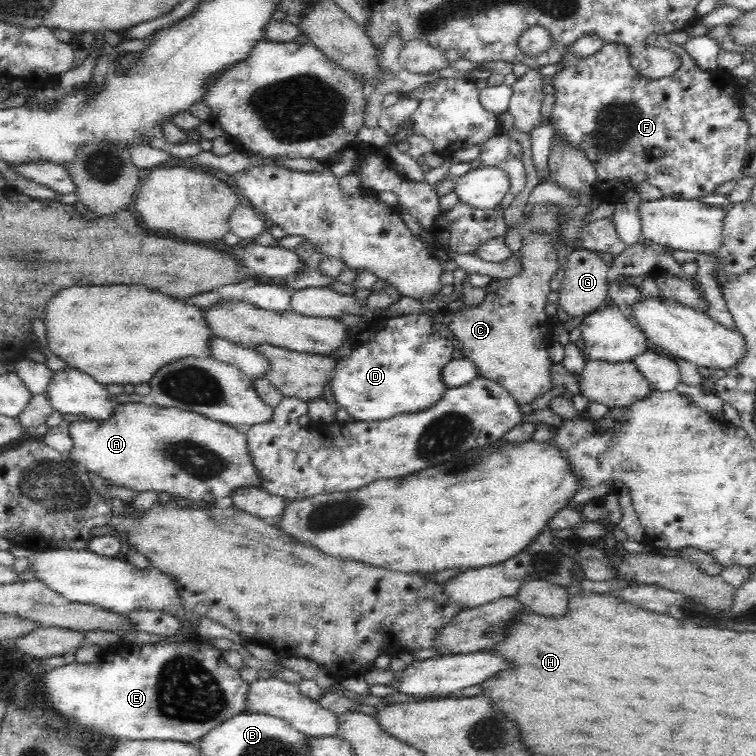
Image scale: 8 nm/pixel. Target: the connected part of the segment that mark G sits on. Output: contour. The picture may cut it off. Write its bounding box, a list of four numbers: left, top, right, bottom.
[556,250,611,319]

